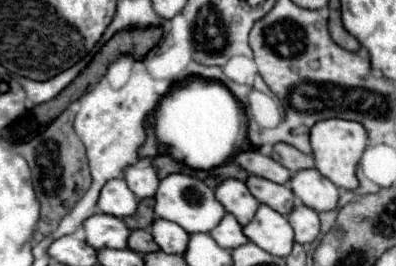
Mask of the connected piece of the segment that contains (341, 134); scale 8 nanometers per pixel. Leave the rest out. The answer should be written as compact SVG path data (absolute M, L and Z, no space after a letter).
M327 119L319 121L311 129L311 147L315 157L315 167L319 173L323 173L329 181L333 181L341 189L357 189L357 163L365 151L367 145L367 131L357 121L345 121L345 119Z

